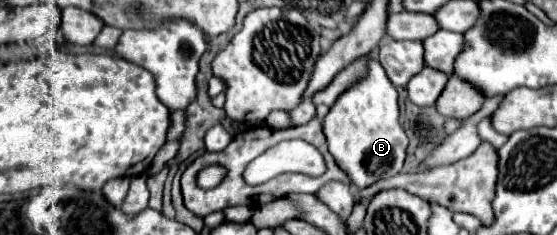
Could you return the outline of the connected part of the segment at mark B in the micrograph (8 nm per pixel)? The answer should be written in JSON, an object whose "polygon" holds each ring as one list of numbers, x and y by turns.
{"polygon":[[369,54,365,60,367,72,337,98,329,114,323,118,323,132,329,144,329,152,357,188,367,188,377,180,399,174,407,150,407,136,399,124,397,90,387,80,379,60]]}

